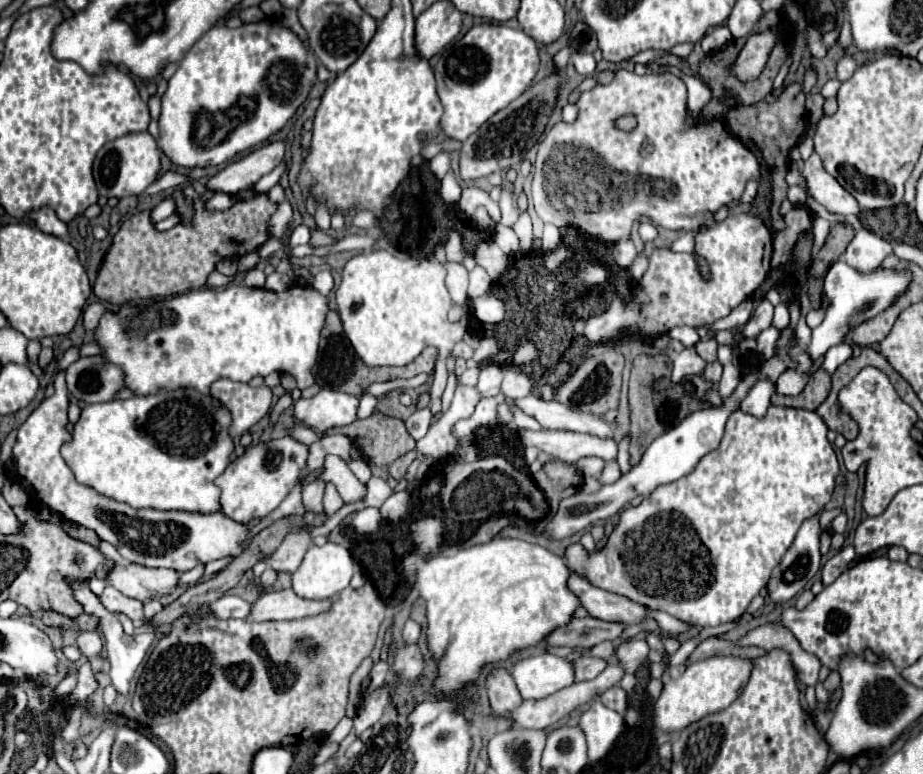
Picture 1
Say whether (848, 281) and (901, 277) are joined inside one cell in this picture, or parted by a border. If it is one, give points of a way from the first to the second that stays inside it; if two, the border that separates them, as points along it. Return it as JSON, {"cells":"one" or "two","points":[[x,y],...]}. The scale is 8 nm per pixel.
{"cells":"one","points":[[874,285]]}

